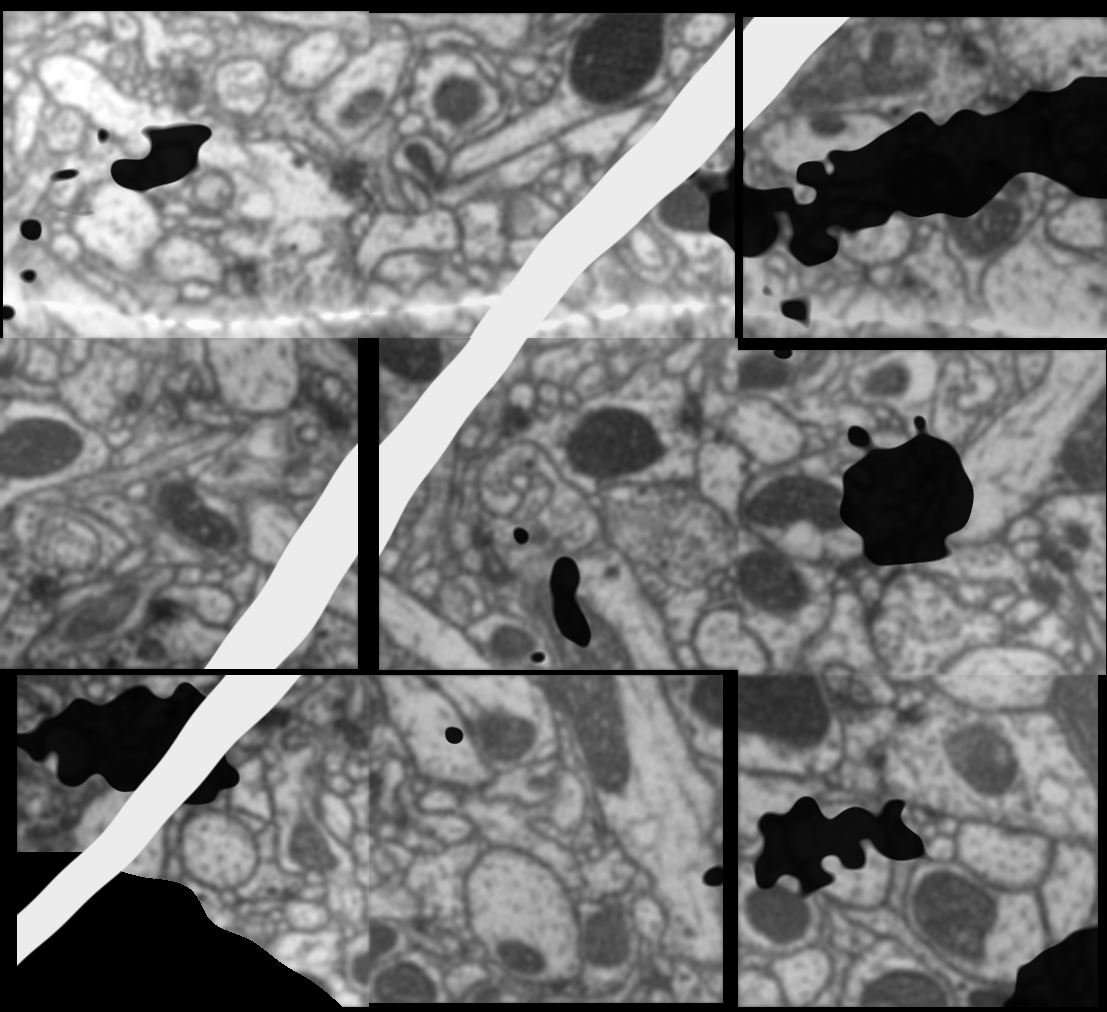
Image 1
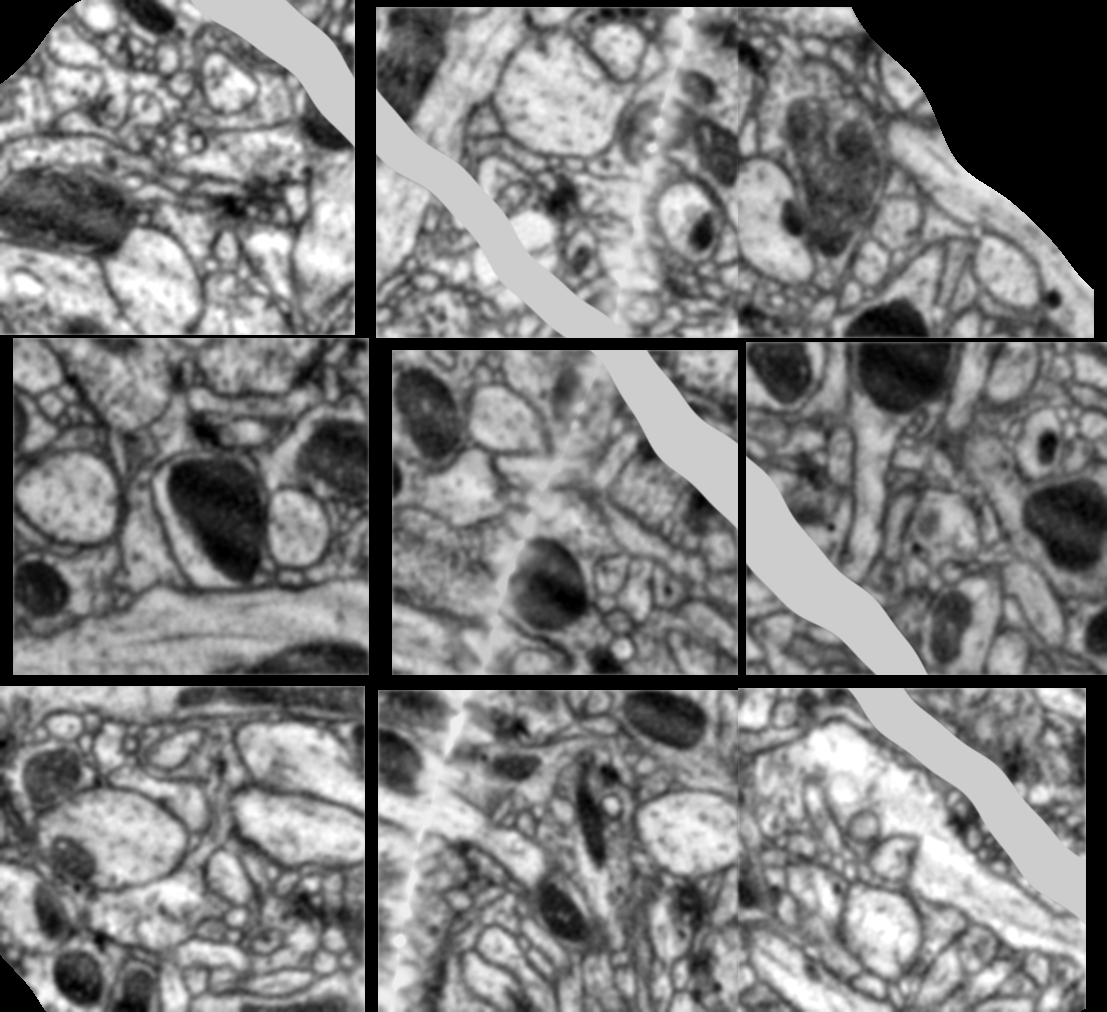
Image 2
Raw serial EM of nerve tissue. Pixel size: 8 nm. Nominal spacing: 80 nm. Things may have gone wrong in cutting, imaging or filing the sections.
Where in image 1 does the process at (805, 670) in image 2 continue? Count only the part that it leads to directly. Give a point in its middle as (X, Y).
(435, 230)

